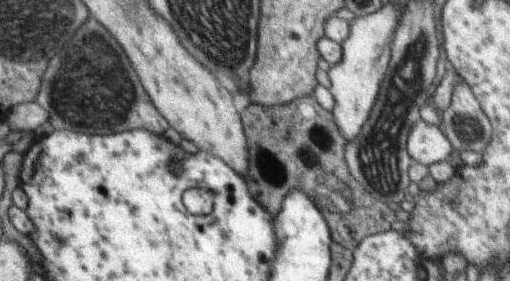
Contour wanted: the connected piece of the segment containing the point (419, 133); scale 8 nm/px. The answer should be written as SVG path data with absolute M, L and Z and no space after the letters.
M421 119L417 120L406 137L406 150L413 162L428 166L447 159L451 147L443 133Z

